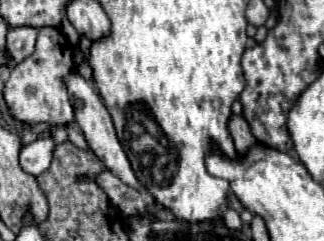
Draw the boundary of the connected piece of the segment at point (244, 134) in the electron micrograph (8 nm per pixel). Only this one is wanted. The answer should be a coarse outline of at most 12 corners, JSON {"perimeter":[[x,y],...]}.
{"perimeter":[[231,114],[227,130],[239,154],[257,140],[243,116]]}

